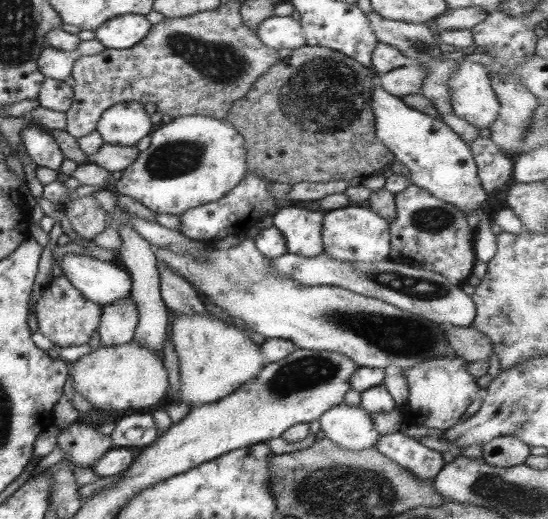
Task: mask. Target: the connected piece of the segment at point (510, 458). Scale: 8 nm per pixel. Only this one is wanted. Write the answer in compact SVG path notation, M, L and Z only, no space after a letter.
M500 436L482 445L481 458L489 466L517 466L529 456L529 446L514 436Z

